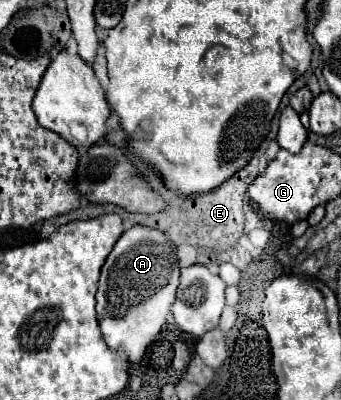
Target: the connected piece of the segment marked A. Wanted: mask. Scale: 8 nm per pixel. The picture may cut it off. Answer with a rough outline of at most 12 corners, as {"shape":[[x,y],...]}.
{"shape":[[132,226],[100,274],[110,350],[142,362],[176,300],[176,246]]}

